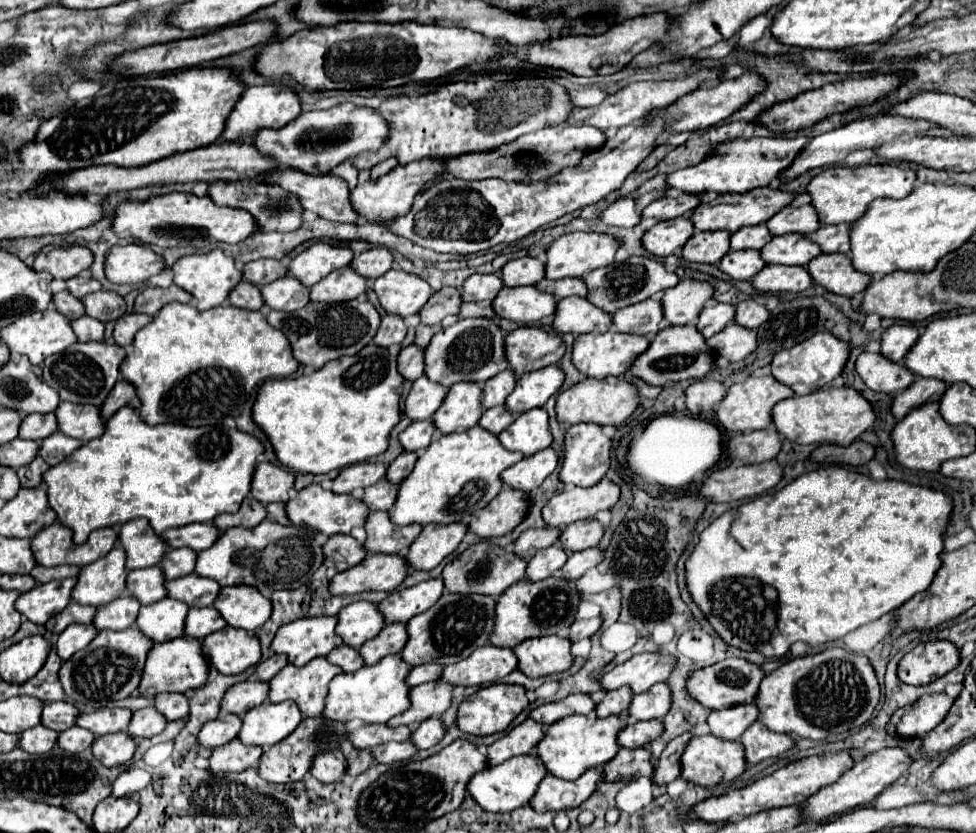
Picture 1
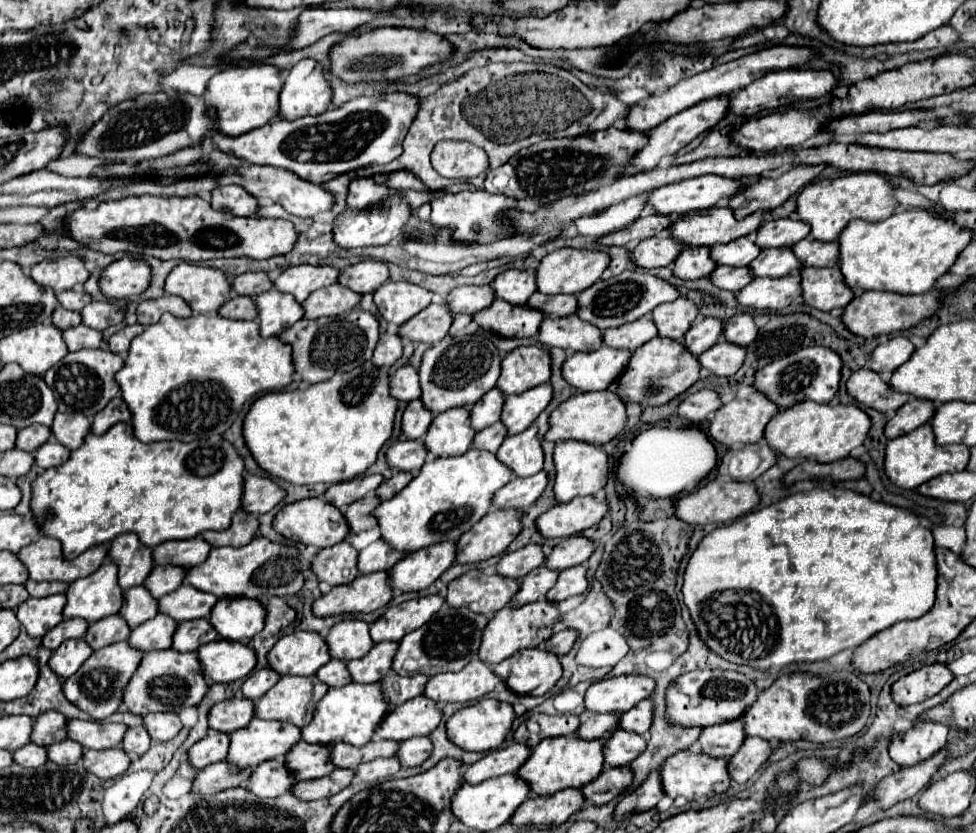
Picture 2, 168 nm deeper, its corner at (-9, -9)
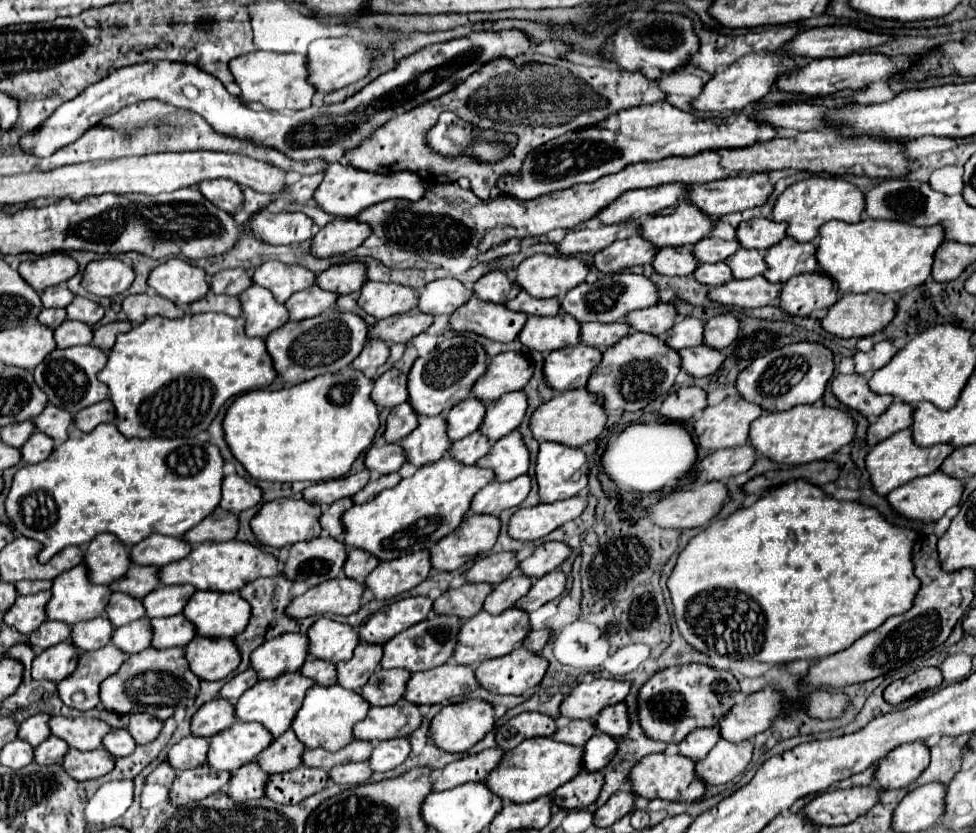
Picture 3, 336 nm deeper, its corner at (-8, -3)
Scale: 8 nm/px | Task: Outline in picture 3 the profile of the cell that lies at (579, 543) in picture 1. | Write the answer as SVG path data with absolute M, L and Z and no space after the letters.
M545 542L535 550L533 556L523 560L519 568L523 570L525 576L531 578L541 578L551 570L557 570L569 556L573 554L573 548L567 546L565 542Z

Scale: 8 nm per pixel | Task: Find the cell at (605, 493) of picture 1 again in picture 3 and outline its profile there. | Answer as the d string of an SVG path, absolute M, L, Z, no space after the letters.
M573 496L553 504L539 504L517 510L509 520L509 536L515 540L539 540L555 528L579 518L587 508L587 498Z

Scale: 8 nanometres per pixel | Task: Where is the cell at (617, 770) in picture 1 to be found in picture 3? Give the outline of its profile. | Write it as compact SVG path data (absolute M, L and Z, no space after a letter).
M583 770L569 784L563 784L561 788L557 788L557 792L553 792L551 796L557 806L579 810L597 802L597 796L601 794L603 784L605 784L603 772Z

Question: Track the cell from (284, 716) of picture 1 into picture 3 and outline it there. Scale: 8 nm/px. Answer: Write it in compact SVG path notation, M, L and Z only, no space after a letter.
M235 722L211 738L207 762L213 770L233 772L255 760L271 742L273 734L263 724Z

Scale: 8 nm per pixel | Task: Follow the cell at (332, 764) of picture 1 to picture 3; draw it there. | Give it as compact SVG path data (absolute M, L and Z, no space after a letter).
M287 730L283 736L275 738L273 744L265 752L261 752L261 756L257 756L257 760L261 768L269 774L289 772L303 764L301 762L303 752L305 752L305 744L297 740L293 730Z

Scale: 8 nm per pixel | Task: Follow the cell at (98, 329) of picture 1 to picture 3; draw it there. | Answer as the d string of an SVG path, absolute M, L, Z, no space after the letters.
M65 320L55 330L57 348L71 348L71 346L79 346L79 344L91 344L91 340L93 340L93 328L85 322Z

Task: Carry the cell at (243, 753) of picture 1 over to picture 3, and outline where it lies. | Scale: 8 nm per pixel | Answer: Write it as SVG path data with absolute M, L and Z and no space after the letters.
M201 764L193 770L181 770L171 786L171 802L181 806L193 800L203 800L215 792L221 792L229 784L231 772L211 772L209 764Z

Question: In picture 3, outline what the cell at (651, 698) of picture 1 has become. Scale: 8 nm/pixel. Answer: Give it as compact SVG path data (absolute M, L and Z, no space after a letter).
M621 702L621 704L615 704L611 708L601 710L595 724L597 724L597 730L601 730L609 736L615 736L615 738L625 736L625 732L629 732L629 724L631 724L627 704Z

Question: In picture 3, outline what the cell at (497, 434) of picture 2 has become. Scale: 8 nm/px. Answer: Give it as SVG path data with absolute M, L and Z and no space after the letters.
M473 432L473 434L465 436L463 440L453 442L449 454L463 464L475 464L481 456L485 456L489 452L489 448L491 448L491 440L487 436L483 436L481 432Z

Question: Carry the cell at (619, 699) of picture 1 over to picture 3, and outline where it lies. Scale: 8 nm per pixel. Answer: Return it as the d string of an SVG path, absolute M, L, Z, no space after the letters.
M571 720L571 724L557 730L553 734L553 738L573 744L573 746L583 746L595 732L597 732L597 728L595 728L593 720Z

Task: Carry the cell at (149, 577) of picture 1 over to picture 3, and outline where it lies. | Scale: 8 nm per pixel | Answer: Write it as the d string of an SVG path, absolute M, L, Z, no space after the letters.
M113 592L111 600L107 604L105 616L111 620L115 628L135 622L137 618L145 616L145 606L141 600L125 594L125 592Z

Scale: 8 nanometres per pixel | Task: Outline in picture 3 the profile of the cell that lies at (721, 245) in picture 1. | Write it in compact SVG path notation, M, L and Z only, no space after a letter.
M691 246L681 248L661 248L653 260L653 268L665 276L691 276L699 266L691 252Z

